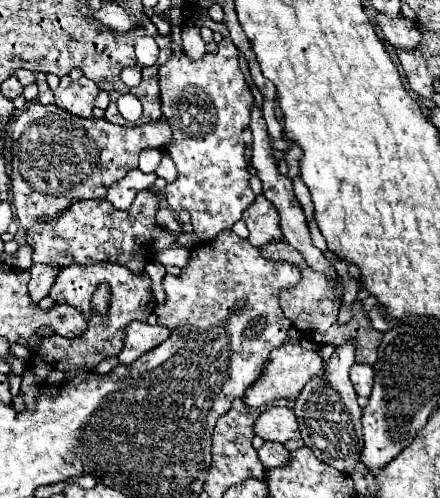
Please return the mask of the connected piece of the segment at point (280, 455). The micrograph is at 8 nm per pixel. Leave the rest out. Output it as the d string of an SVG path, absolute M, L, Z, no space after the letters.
M264 442L264 446L258 450L258 456L266 470L280 468L280 464L288 464L288 450L280 442Z

